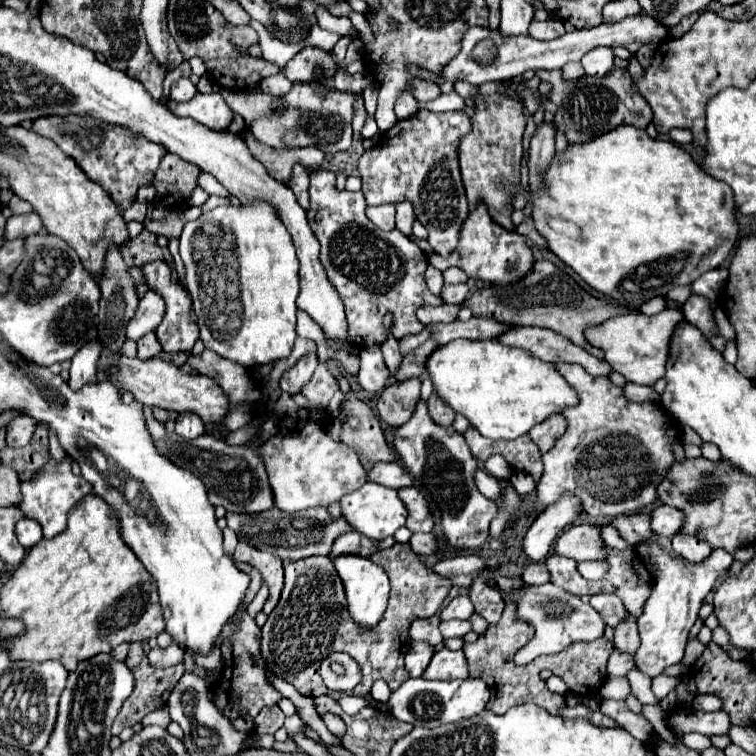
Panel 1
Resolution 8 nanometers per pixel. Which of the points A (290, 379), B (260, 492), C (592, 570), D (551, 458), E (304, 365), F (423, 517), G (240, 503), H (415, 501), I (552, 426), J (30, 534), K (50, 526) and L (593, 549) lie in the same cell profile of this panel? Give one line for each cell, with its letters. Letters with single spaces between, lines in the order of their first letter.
A E
B G
C
D
F H
I
J
K
L

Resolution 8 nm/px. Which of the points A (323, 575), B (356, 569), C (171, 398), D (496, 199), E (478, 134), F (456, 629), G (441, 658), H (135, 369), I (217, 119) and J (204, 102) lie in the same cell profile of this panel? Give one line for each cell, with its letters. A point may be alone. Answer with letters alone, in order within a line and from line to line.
A
B
C H
D E
F
G
I J

